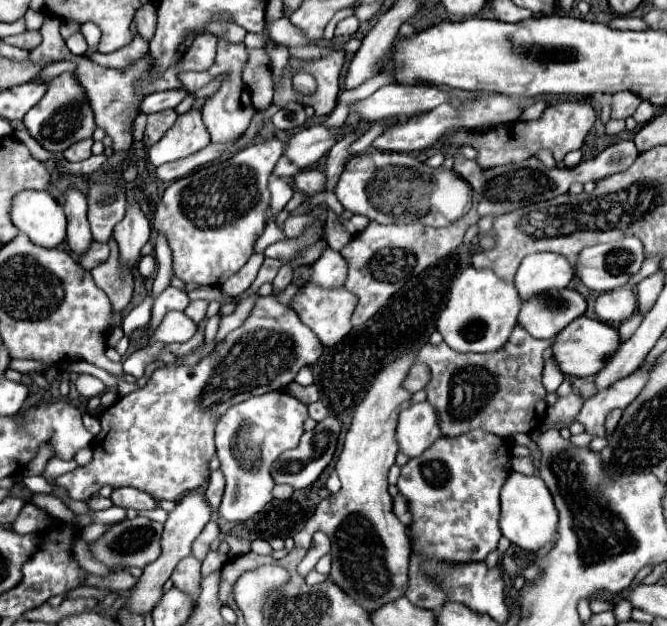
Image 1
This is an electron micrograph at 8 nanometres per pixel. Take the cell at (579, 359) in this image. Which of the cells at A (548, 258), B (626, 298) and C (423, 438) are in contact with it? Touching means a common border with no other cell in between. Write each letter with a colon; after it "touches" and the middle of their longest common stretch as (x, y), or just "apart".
A: apart
B: touches (607, 323)
C: apart

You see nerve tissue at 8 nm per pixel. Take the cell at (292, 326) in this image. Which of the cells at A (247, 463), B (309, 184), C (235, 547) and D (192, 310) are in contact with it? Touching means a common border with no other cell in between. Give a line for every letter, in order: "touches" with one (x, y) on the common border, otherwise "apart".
A: touches (234, 405)
B: apart
C: apart
D: apart

